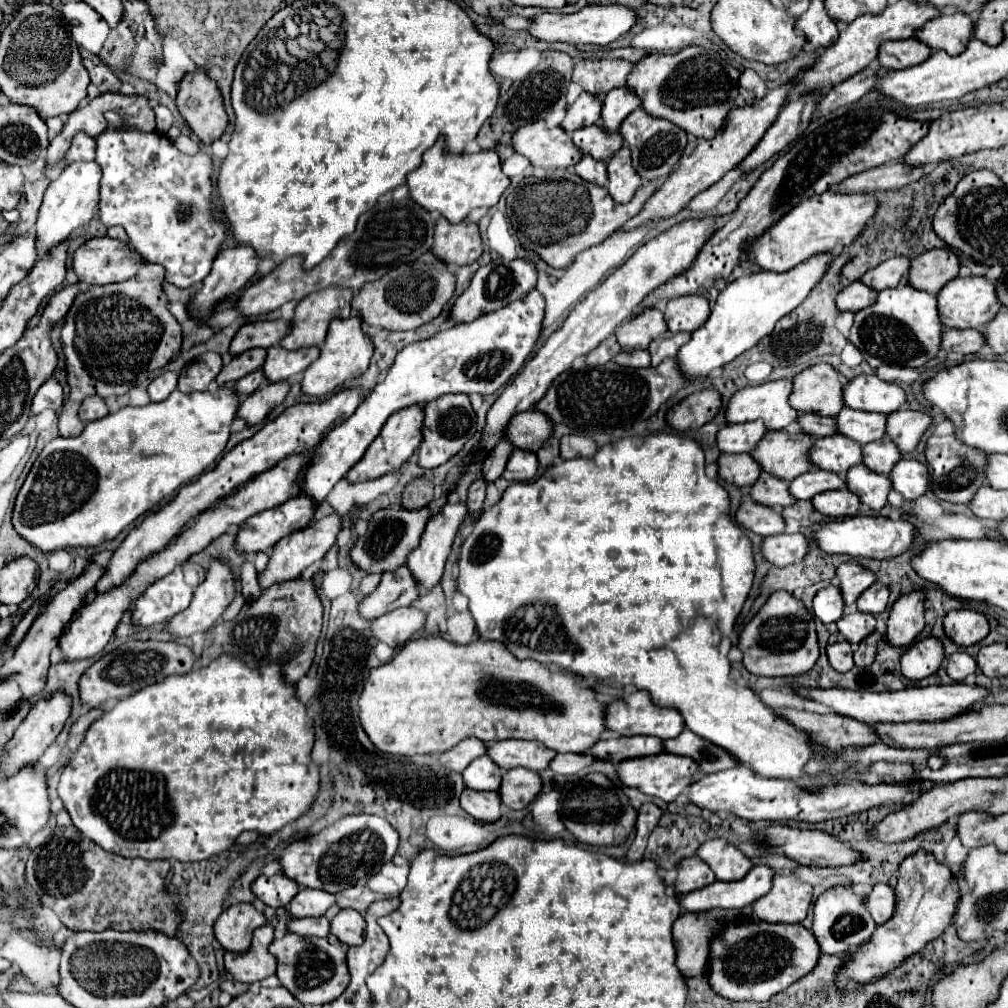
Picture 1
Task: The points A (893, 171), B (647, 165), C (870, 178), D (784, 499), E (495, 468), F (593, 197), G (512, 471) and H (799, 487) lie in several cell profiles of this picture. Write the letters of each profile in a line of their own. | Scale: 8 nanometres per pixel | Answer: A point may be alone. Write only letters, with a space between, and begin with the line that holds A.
A C
B
D
E
F
G
H

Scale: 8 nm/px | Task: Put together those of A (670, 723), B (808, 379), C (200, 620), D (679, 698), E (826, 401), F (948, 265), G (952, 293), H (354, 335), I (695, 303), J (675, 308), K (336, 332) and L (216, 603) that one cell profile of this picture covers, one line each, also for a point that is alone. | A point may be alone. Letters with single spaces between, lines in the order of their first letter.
A
B E
C L
D
F
G
H K
I J

